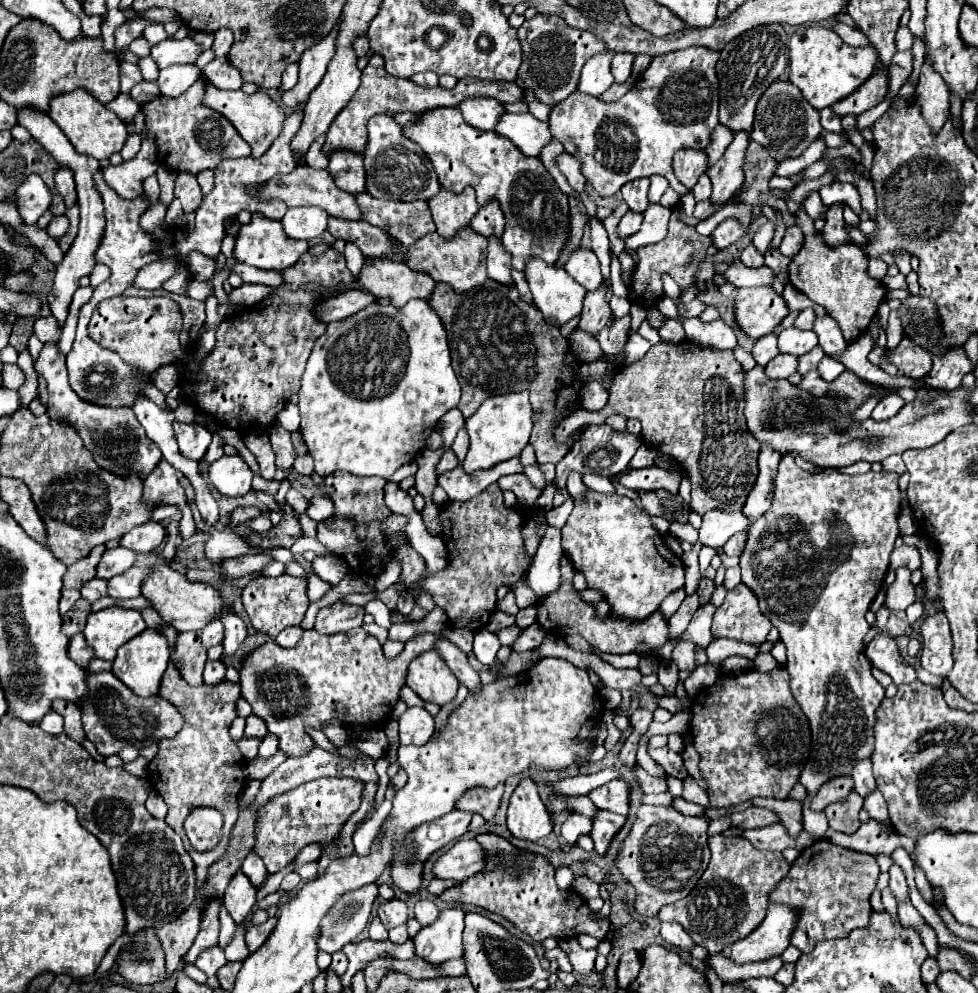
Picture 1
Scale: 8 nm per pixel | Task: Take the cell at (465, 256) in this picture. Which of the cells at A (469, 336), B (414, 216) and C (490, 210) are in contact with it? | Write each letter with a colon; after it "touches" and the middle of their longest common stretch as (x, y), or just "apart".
A: touches (466, 291)
B: touches (421, 237)
C: touches (477, 234)

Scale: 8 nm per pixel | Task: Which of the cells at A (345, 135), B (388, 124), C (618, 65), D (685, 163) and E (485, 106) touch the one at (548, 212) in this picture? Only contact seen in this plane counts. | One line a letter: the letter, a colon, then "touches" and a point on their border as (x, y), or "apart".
A: touches (437, 108)
B: touches (424, 152)
C: apart
D: apart
E: touches (470, 123)

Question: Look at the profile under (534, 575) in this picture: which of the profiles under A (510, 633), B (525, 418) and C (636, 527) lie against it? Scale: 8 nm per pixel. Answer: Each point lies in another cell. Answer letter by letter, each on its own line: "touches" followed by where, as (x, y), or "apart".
A: apart
B: apart
C: touches (560, 542)

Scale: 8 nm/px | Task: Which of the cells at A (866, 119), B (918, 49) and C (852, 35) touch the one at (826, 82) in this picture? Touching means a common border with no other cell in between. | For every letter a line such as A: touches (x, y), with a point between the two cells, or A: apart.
A: apart
B: apart
C: touches (845, 42)

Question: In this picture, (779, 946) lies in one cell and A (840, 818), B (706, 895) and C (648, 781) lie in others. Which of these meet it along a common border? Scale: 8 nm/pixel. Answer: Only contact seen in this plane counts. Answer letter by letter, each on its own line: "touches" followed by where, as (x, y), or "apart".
A: apart
B: touches (749, 932)
C: apart

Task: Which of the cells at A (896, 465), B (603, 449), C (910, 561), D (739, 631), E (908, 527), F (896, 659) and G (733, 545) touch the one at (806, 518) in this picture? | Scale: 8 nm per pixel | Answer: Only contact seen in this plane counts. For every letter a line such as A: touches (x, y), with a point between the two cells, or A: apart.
A: touches (890, 472)
B: apart
C: touches (889, 557)
D: touches (758, 603)
E: touches (897, 522)
F: touches (867, 658)
G: touches (744, 545)

